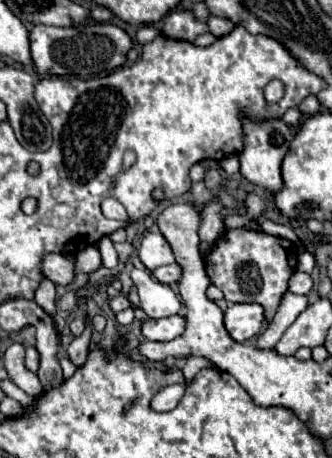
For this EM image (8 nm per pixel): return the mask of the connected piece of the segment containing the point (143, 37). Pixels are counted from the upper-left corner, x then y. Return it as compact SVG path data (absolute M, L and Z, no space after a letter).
M143 26L143 28L137 30L137 42L139 42L139 44L153 42L157 36L159 36L159 32L157 32L157 28L153 28L153 26Z

